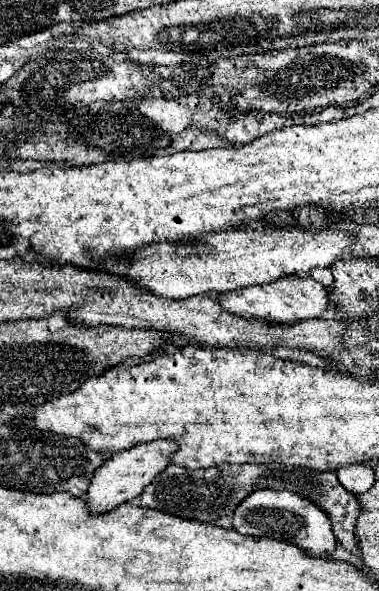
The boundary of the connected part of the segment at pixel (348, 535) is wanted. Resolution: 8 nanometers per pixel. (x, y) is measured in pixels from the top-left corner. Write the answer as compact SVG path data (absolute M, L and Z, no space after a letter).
M170 464L152 480L150 486L144 488L144 492L138 498L138 504L180 518L212 524L220 516L232 516L232 512L244 500L244 496L248 496L252 490L258 488L290 490L302 498L308 498L330 516L334 536L344 546L344 550L357 552L358 539L355 536L355 525L356 518L360 514L360 504L356 496L338 482L334 470L322 472L314 468L284 466L284 464L220 464L206 470L188 470Z

